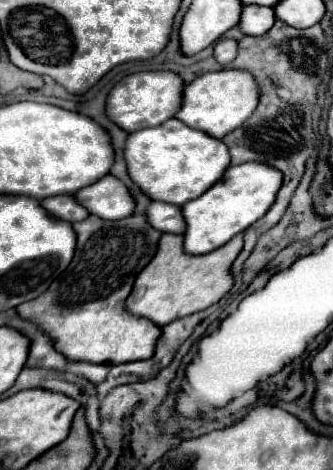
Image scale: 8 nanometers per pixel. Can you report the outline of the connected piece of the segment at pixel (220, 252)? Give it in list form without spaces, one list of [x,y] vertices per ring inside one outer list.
[[[164,233],[158,243],[158,251],[154,259],[142,269],[142,273],[134,281],[134,289],[126,299],[126,309],[132,315],[146,317],[156,325],[168,325],[174,319],[192,315],[196,311],[204,311],[210,305],[218,303],[234,285],[232,263],[242,251],[244,233],[230,239],[226,245],[204,253],[190,255],[184,251],[184,237]]]

